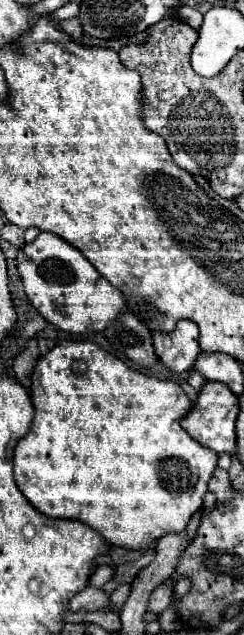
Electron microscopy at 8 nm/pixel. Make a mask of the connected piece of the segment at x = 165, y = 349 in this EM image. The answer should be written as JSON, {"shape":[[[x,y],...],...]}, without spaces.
{"shape":[[[181,320],[173,332],[153,332],[155,354],[171,372],[187,372],[199,356],[199,328],[191,320]]]}

